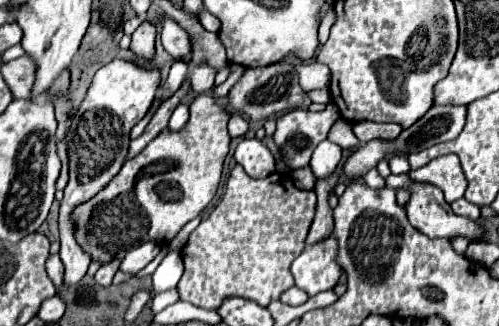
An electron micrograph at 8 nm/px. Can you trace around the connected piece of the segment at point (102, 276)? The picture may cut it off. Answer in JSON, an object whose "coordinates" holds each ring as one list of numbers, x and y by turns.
{"coordinates":[[112,260,110,264,102,264,100,266,100,270,96,272,96,282,100,284,100,286,110,286,112,284,112,278,114,278,114,274,118,272,118,266,120,266,120,260]]}

